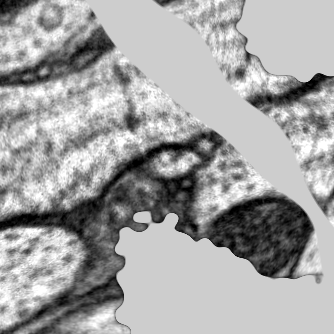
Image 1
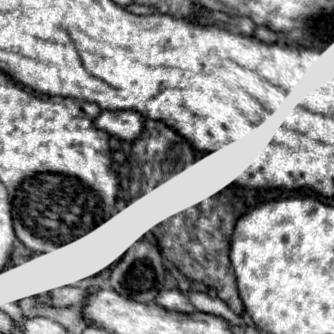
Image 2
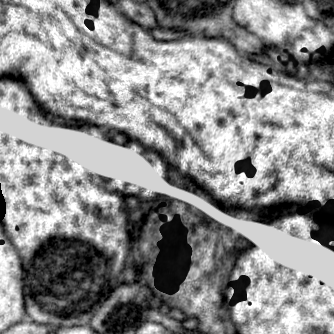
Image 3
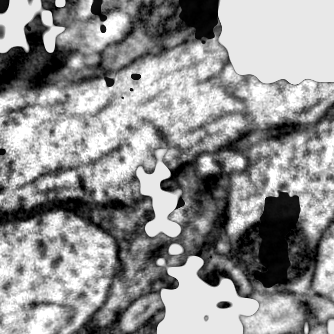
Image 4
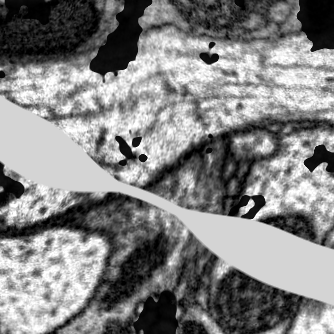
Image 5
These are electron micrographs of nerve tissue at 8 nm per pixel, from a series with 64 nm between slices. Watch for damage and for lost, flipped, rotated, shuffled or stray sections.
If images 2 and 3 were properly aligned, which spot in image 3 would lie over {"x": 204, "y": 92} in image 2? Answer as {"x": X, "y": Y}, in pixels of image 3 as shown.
{"x": 242, "y": 142}

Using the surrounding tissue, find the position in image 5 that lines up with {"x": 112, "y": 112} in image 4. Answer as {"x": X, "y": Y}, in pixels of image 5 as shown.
{"x": 142, "y": 75}

